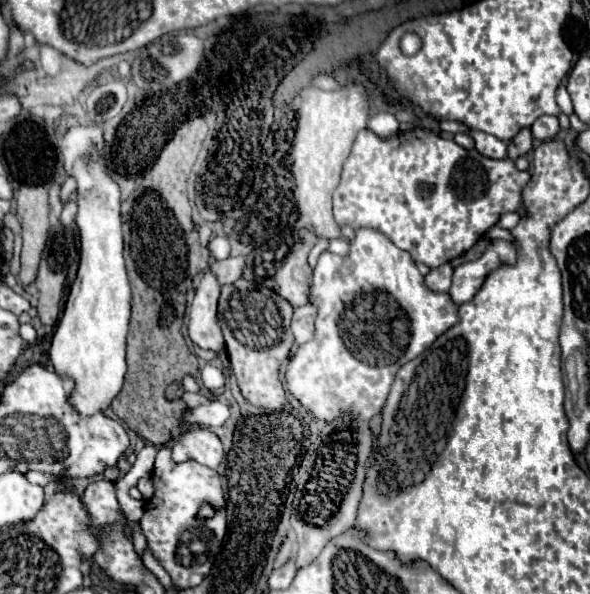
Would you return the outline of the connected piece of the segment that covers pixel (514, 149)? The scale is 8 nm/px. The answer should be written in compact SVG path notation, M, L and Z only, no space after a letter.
M521 129L521 131L517 133L517 137L511 139L509 149L507 149L507 157L515 161L517 157L527 155L527 153L531 151L531 147L533 147L533 135L531 135L531 129Z

